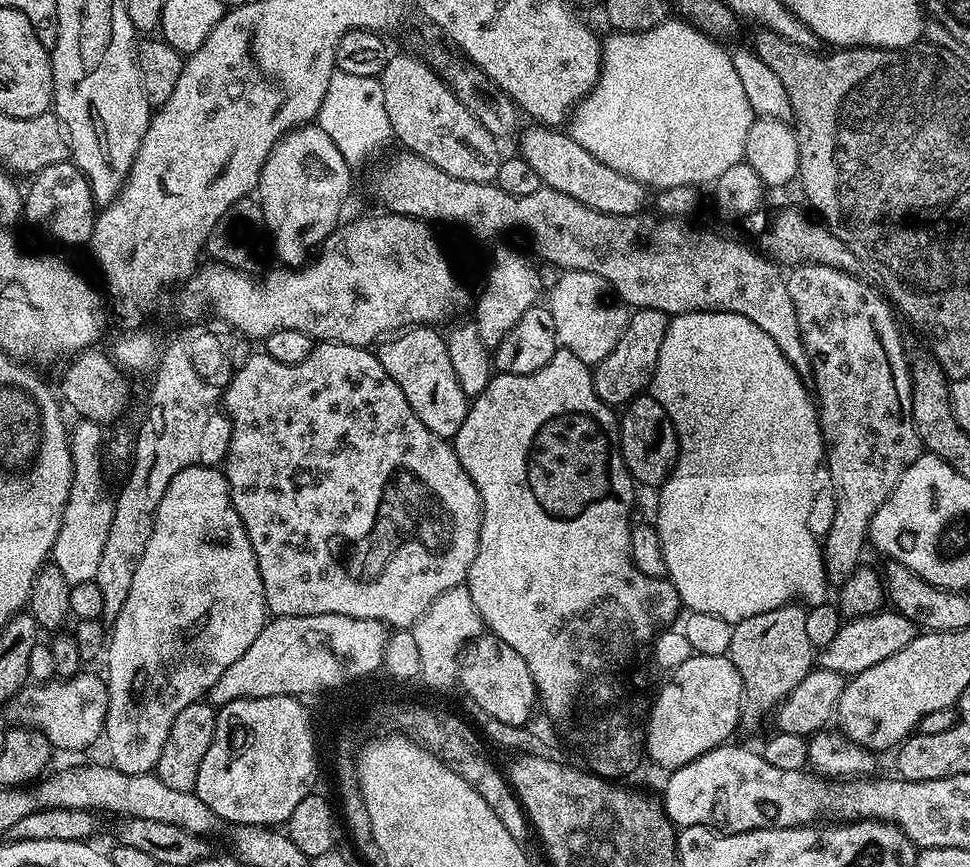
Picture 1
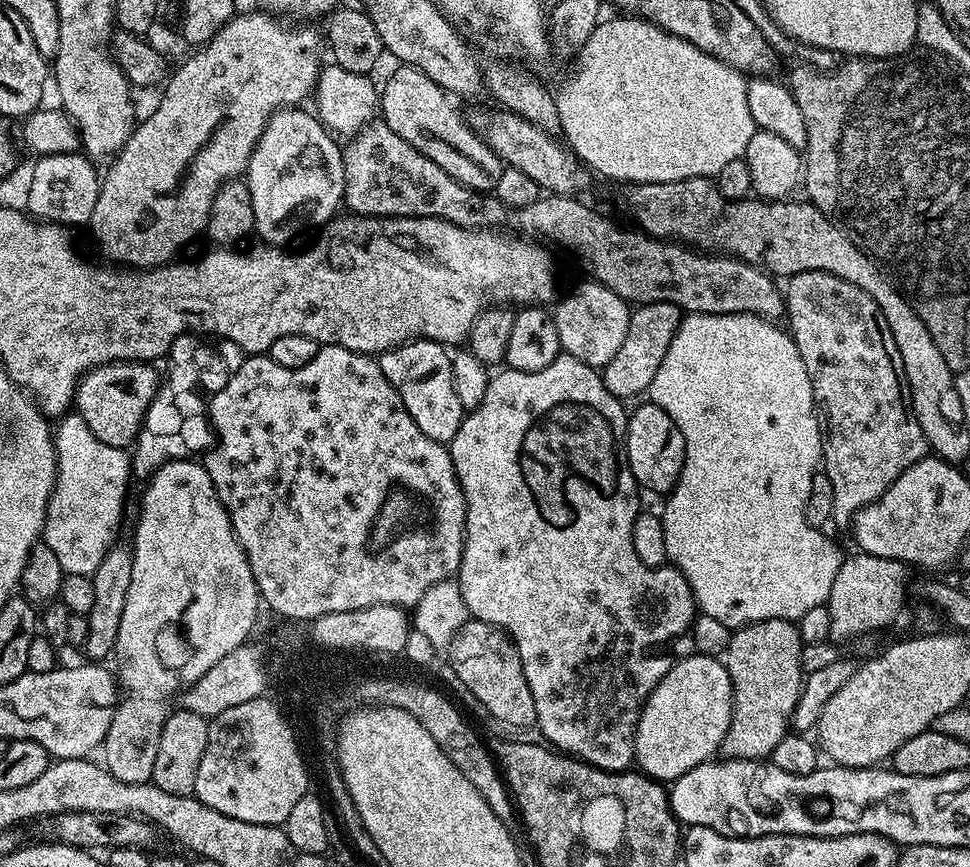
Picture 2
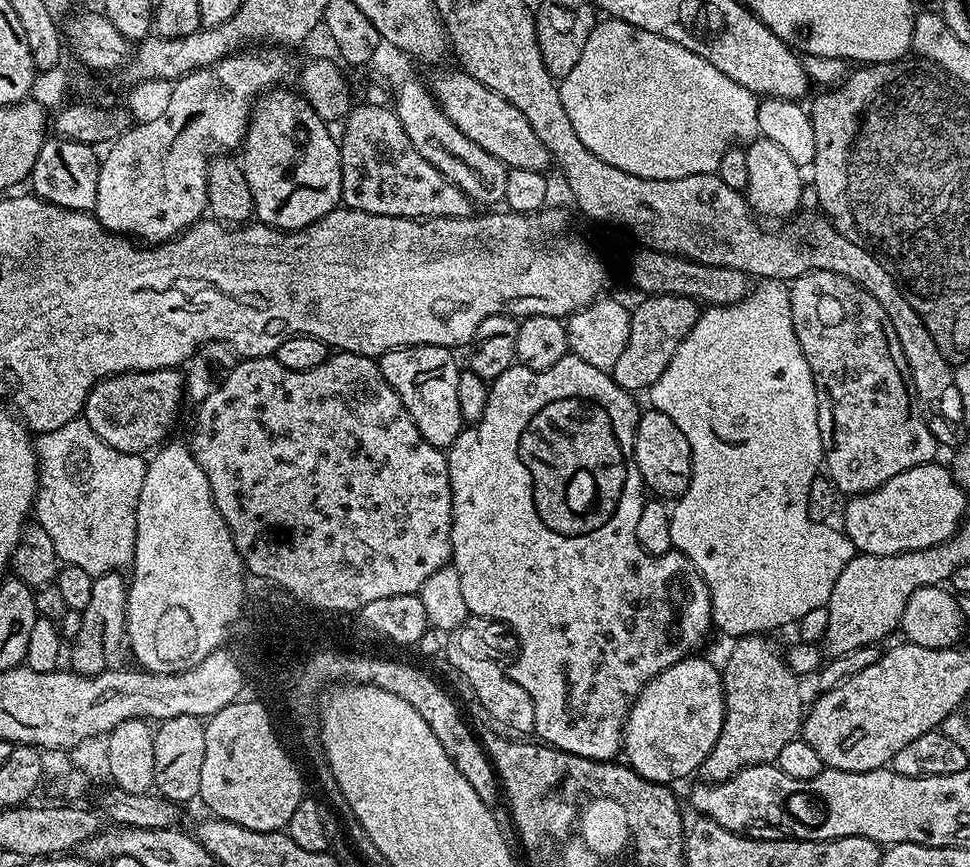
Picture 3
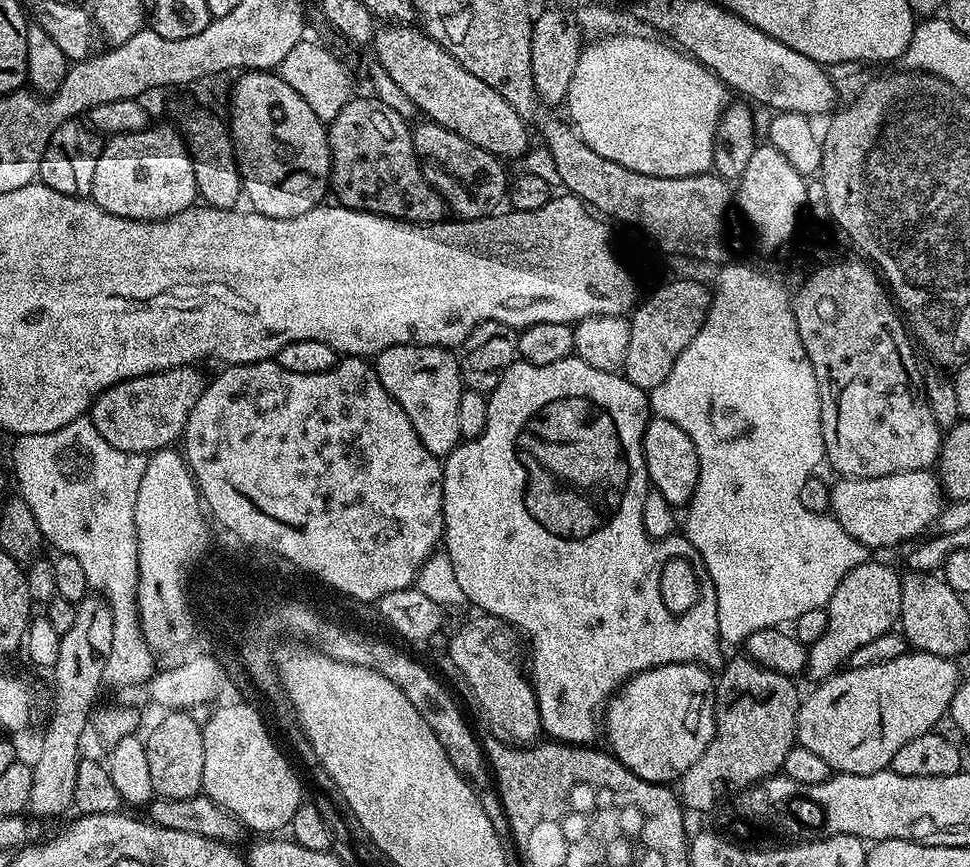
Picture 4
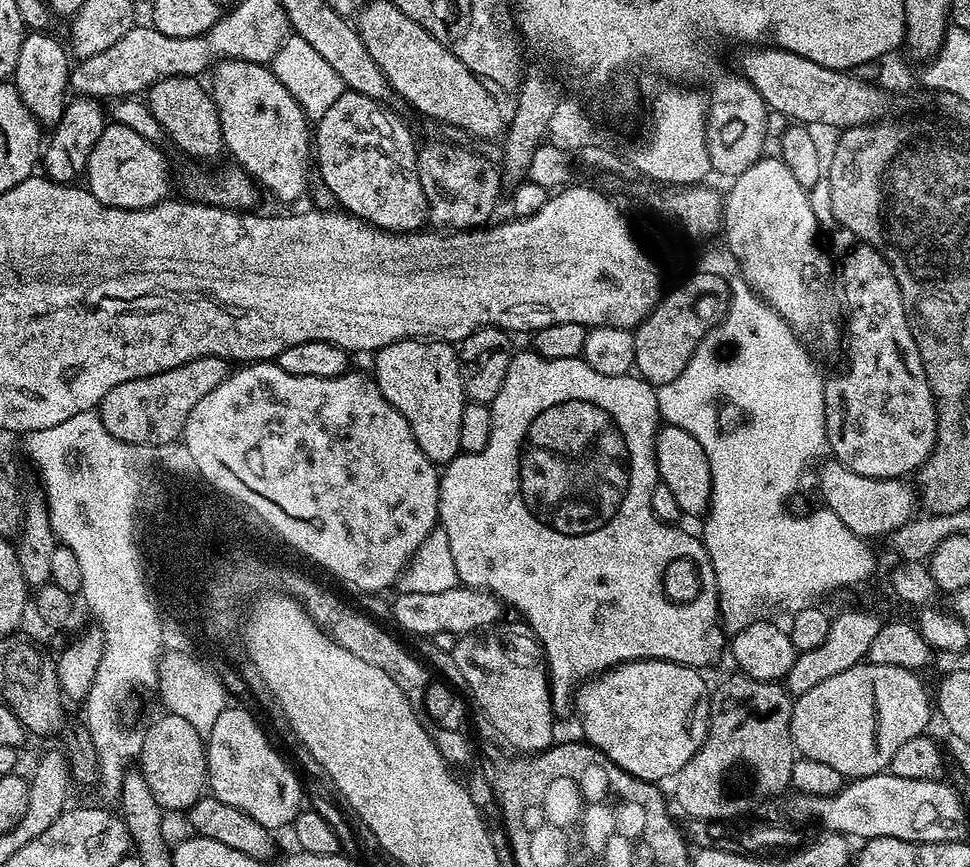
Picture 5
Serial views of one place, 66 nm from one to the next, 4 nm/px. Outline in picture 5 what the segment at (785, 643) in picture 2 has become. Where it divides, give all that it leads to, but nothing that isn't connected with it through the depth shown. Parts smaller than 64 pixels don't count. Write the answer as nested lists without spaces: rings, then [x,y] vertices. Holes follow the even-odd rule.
[[[735,674],[729,680],[724,680],[720,685],[713,687],[710,692],[708,702],[708,733],[702,742],[702,746],[694,754],[694,758],[690,758],[690,762],[686,762],[686,766],[682,766],[682,770],[676,773],[674,783],[676,783],[676,804],[675,807],[685,812],[685,817],[693,820],[707,820],[715,822],[718,820],[734,820],[743,817],[751,808],[759,806],[763,800],[768,800],[771,796],[776,796],[785,787],[791,785],[790,770],[794,759],[794,749],[792,747],[792,735],[790,734],[790,718],[792,717],[792,701],[787,687],[783,683],[774,680],[759,680],[758,678],[750,678],[743,674]]]

